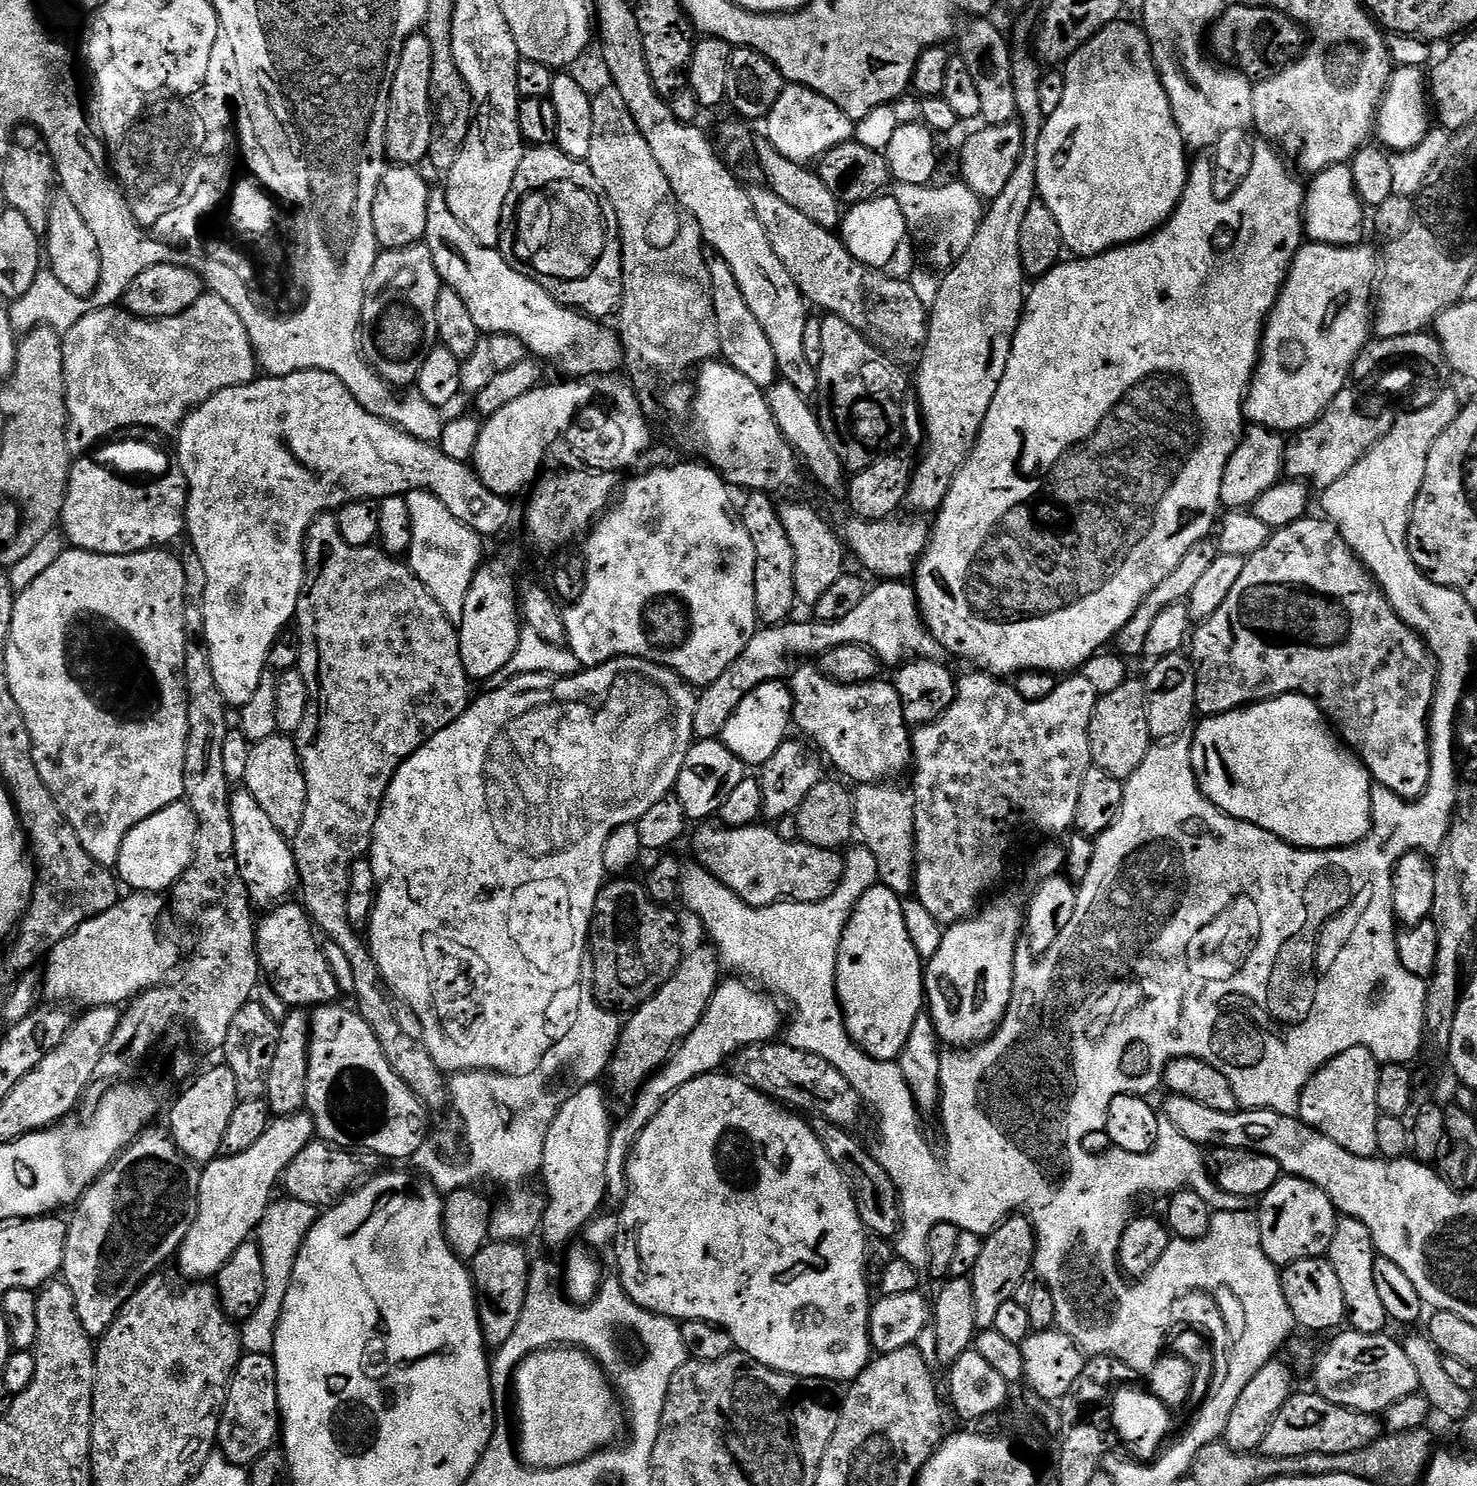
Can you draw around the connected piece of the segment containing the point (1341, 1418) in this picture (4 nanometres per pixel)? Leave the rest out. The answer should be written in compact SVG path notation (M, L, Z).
M1312 1390L1309 1392L1297 1391L1286 1402L1286 1406L1282 1406L1282 1410L1278 1410L1278 1418L1274 1418L1274 1422L1270 1426L1270 1434L1266 1434L1259 1451L1266 1456L1285 1456L1286 1458L1298 1458L1302 1454L1351 1457L1352 1452L1361 1451L1360 1453L1363 1453L1371 1448L1374 1442L1380 1440L1382 1435L1380 1424L1382 1428L1382 1420L1379 1415L1350 1410L1346 1406L1338 1406Z

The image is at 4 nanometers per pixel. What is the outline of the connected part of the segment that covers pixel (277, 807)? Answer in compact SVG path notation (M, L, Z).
M277 734L266 738L266 742L251 745L250 751L252 753L244 764L243 787L254 794L254 802L266 810L283 836L296 836L302 827L302 814L306 814L306 778L295 739L288 734Z

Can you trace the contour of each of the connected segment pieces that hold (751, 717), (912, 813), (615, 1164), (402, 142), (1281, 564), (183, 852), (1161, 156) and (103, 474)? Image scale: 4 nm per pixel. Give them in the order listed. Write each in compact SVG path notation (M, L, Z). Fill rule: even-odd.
M768 680L760 684L753 692L746 694L746 698L738 702L738 710L730 714L730 722L726 722L724 727L724 744L746 766L764 764L789 735L792 701L791 687L784 680Z
M881 782L855 789L856 832L859 839L864 839L863 847L872 857L879 883L908 898L916 887L916 797L907 787L900 786L896 782Z
M740 978L725 979L717 984L716 992L710 998L710 1006L706 1014L702 1014L702 1022L694 1026L694 1030L684 1039L679 1048L672 1053L667 1064L646 1081L640 1091L636 1093L631 1103L632 1109L628 1116L615 1121L612 1138L610 1140L610 1158L606 1160L606 1182L608 1183L607 1207L619 1209L628 1197L628 1160L632 1157L634 1146L646 1130L646 1126L662 1110L664 1103L672 1097L678 1089L686 1086L686 1082L694 1082L699 1076L709 1076L712 1072L723 1069L723 1064L733 1059L737 1052L755 1044L766 1044L781 1035L780 1008L771 995L763 991L755 992L751 983ZM748 983L748 984L743 984ZM764 995L764 996L763 996ZM772 1000L773 1001L772 1001Z
M417 34L408 39L402 50L398 70L394 74L392 93L388 99L388 121L384 135L384 155L396 166L420 166L432 151L434 97L430 86L432 51L428 37Z
M1305 518L1285 528L1275 529L1266 546L1245 559L1242 575L1239 576L1238 582L1234 582L1234 590L1230 590L1226 602L1218 608L1215 615L1195 629L1190 640L1190 659L1196 671L1197 713L1201 717L1221 716L1232 712L1235 708L1246 708L1249 704L1273 700L1276 696L1293 694L1309 696L1320 707L1328 723L1342 737L1343 743L1360 757L1360 761L1368 769L1369 776L1379 787L1398 794L1404 800L1419 800L1421 794L1428 788L1432 769L1428 737L1432 700L1436 696L1436 659L1432 657L1424 637L1410 626L1406 626L1402 618L1398 618L1398 614L1384 597L1384 592L1372 577L1372 573L1365 568L1352 547L1342 538L1340 529L1334 527L1332 521L1327 518L1312 519Z
M186 802L171 804L158 814L138 822L118 850L115 873L119 883L132 892L164 894L190 866L196 849L196 815Z
M1117 22L1106 26L1082 50L1078 50L1063 65L1064 97L1058 106L1044 121L1044 130L1040 135L1038 144L1038 182L1036 190L1039 199L1054 214L1054 222L1058 222L1058 230L1062 230L1064 247L1069 253L1077 257L1101 256L1103 252L1109 252L1112 248L1121 248L1124 244L1133 244L1139 240L1145 240L1157 233L1168 224L1177 212L1181 204L1184 192L1188 186L1188 174L1190 171L1189 153L1182 134L1178 130L1178 122L1172 113L1170 98L1166 98L1166 90L1160 81L1160 75L1156 64L1152 61L1152 47L1148 44L1148 36L1143 27Z
M108 442L97 447L91 455L85 454L73 459L72 477L68 479L68 489L59 523L65 541L72 548L81 548L83 552L94 554L121 556L145 552L151 548L163 549L171 540L185 535L184 519L188 505L188 483L179 463L173 462L162 472L153 472L156 476L170 476L170 478L183 476L180 480L170 480L170 488L164 492L164 496L160 496L156 490L154 500L130 502L130 496L132 496L130 488L122 486L120 490L114 478L110 478L110 476L133 476L137 471L135 467L131 470L122 470L112 466L114 456L116 454L120 456L122 450L132 450L132 446L118 446L115 442ZM88 470L92 470L94 476L88 476Z

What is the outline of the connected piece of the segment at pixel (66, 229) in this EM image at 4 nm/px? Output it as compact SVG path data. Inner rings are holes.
M63 194L52 197L50 226L46 237L46 264L56 275L58 282L62 282L66 290L70 290L70 294L88 298L95 293L102 274L98 242L94 242L94 234L90 226L86 226L82 214L78 214L74 202L70 202L70 198Z

